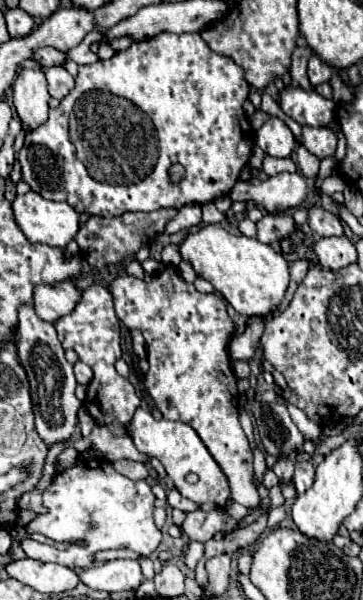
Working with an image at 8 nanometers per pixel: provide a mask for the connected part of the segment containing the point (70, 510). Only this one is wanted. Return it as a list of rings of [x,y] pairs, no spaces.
[[[87,458],[77,460],[71,468],[59,472],[51,486],[43,492],[45,514],[37,514],[27,526],[27,534],[41,532],[57,542],[87,540],[89,546],[81,548],[71,544],[57,562],[67,564],[69,568],[87,568],[95,562],[95,554],[109,548],[125,548],[147,558],[161,542],[161,530],[153,522],[153,502],[155,496],[151,486],[145,480],[129,480],[123,474],[115,472],[107,460]]]

